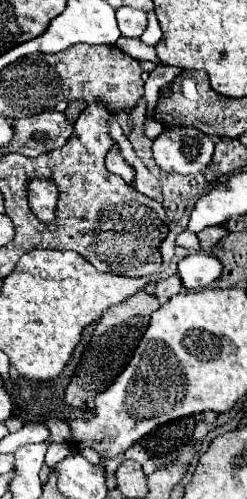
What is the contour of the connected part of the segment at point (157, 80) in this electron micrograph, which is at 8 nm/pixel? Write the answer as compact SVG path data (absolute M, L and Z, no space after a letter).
M159 64L151 74L149 74L149 80L145 82L145 98L147 98L147 120L149 122L149 106L153 104L153 110L157 106L157 98L159 98L159 90L163 86L167 86L179 72L183 70L173 70L171 66L163 66Z

